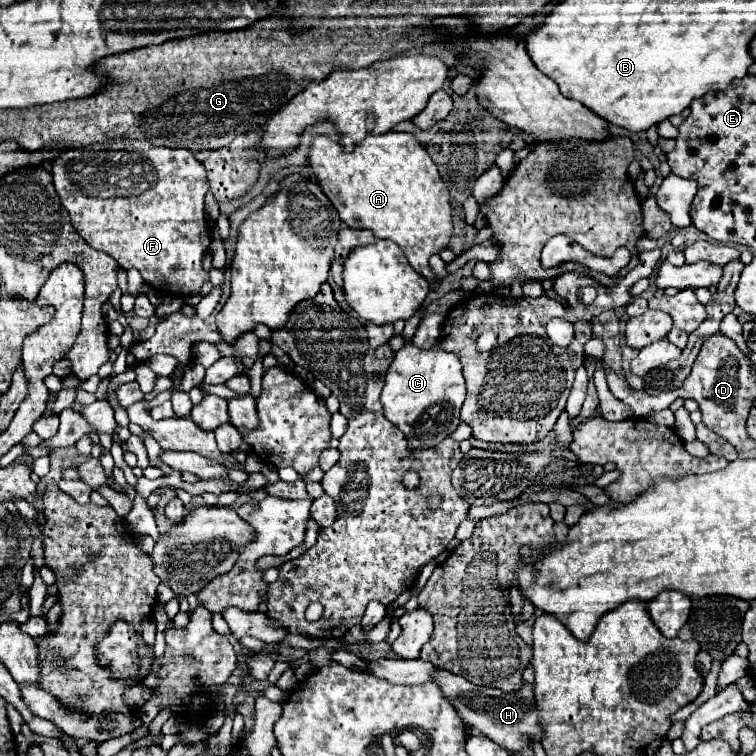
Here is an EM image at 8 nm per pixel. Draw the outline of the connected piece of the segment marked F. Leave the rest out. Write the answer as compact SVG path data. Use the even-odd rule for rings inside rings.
M128 140L124 142L124 150L106 150L106 146L86 146L82 150L74 148L74 150L64 150L58 160L54 160L52 166L52 176L54 176L54 186L56 192L60 194L60 202L66 206L66 210L70 212L72 218L72 226L76 228L76 232L92 246L98 248L100 252L106 252L108 256L114 256L114 260L124 268L136 268L140 270L142 278L146 284L152 284L154 290L158 292L168 292L168 294L180 294L180 296L190 296L196 294L200 290L200 286L204 282L210 280L208 272L202 266L204 260L204 252L208 250L210 242L208 242L208 222L204 218L204 196L208 192L210 186L206 186L206 170L204 166L194 158L194 154L190 150L172 150L172 148L164 148L164 146L154 146L150 142L140 142L140 140Z

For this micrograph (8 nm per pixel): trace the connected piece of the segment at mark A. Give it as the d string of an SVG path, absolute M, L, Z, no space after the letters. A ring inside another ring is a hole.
M386 132L380 136L372 136L356 144L356 148L350 154L342 150L340 142L334 142L326 136L316 136L310 148L310 168L316 174L322 186L322 192L330 198L332 206L340 214L340 220L348 228L366 228L366 230L372 230L376 238L394 240L404 252L404 256L408 258L410 266L420 276L426 276L428 282L434 282L434 284L440 282L434 276L428 260L432 254L438 254L440 250L444 250L450 244L450 238L454 236L450 194L438 174L436 164L432 162L426 148L416 140L414 134Z

